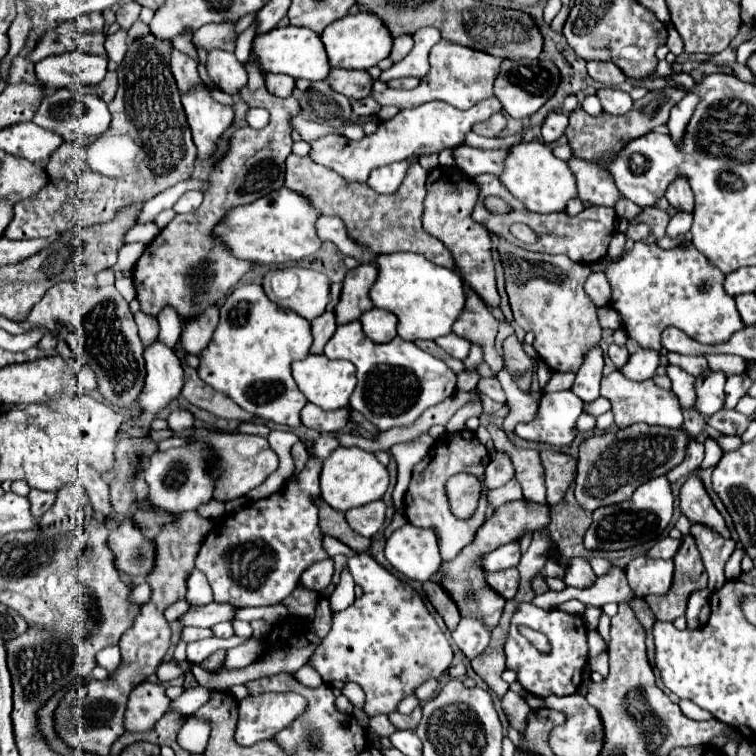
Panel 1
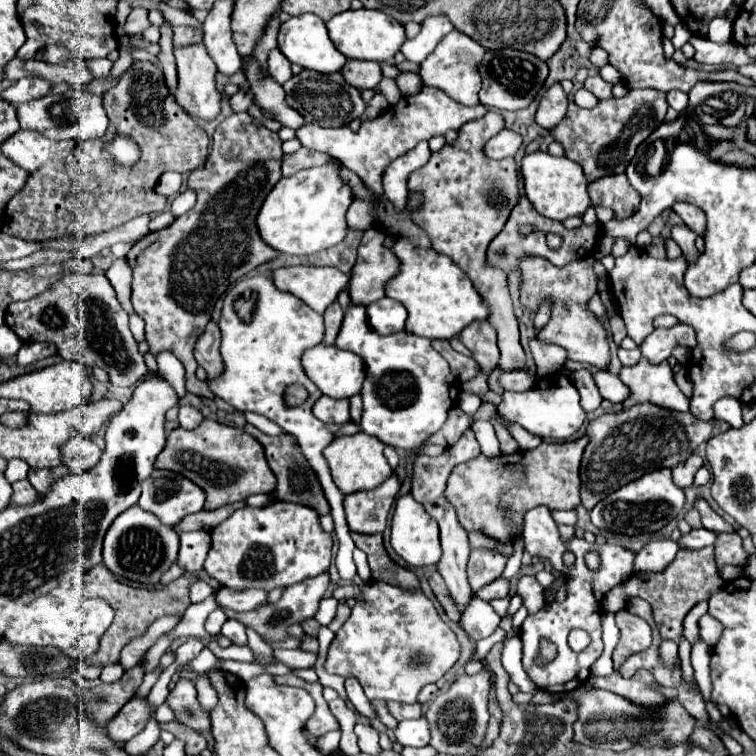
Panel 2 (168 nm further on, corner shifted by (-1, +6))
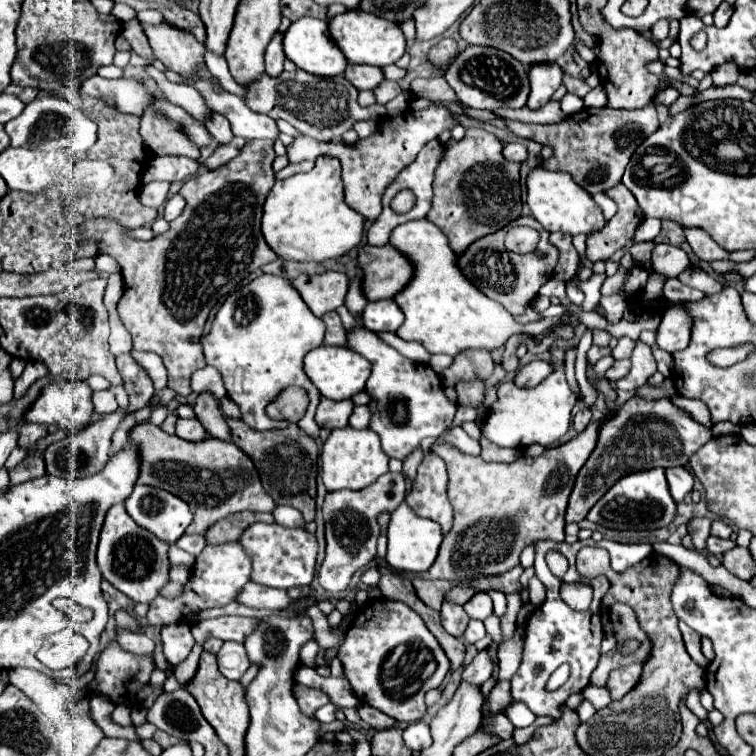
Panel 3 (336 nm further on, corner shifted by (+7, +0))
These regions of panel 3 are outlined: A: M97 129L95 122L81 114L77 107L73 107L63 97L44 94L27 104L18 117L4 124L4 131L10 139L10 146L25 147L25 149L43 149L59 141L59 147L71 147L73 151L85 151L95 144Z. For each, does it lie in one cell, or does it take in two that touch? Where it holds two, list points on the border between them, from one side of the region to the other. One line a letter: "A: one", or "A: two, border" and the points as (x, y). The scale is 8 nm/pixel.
A: one

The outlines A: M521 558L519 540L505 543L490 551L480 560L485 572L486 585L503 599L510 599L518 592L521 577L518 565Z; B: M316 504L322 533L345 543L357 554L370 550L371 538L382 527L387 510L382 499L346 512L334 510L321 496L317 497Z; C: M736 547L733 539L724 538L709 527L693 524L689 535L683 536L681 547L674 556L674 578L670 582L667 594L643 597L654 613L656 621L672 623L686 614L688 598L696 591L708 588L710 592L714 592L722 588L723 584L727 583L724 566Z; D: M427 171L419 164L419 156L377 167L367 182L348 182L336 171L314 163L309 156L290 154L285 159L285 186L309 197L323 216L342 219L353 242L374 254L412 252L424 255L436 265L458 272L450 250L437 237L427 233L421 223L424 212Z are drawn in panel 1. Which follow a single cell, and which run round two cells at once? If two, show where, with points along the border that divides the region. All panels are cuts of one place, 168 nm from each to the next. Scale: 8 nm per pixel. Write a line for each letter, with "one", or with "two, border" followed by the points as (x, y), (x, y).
A: two, border (517, 568), (512, 566), (490, 573), (487, 576)
B: two, border (345, 512), (345, 521), (356, 532), (370, 538)
C: two, border (689, 533), (699, 552), (706, 573), (707, 587)
D: two, border (418, 162), (415, 162), (406, 171), (401, 184), (391, 194), (377, 192), (367, 182)

